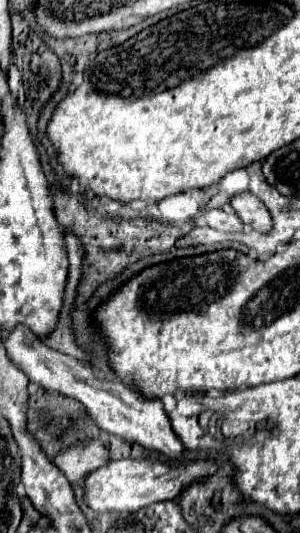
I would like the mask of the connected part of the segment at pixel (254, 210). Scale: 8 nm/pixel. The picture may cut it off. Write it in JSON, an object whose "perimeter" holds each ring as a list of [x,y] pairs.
{"perimeter":[[[240,192],[236,196],[232,196],[230,206],[234,208],[236,216],[248,224],[254,226],[254,230],[258,232],[268,232],[272,228],[272,220],[268,214],[268,208],[250,192]]]}

